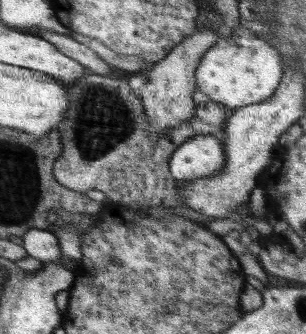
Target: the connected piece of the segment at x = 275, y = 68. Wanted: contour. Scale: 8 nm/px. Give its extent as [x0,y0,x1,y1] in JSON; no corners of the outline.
[195,25,283,109]

